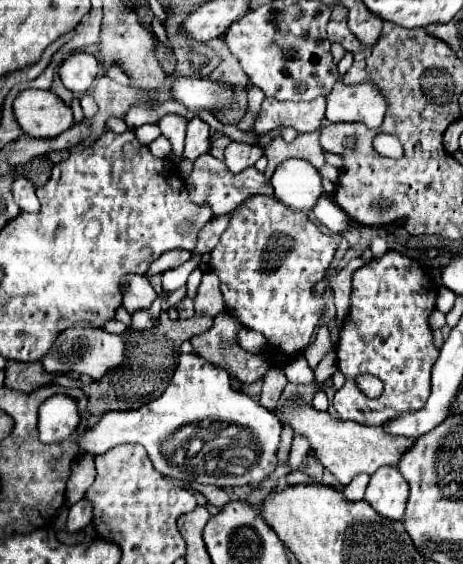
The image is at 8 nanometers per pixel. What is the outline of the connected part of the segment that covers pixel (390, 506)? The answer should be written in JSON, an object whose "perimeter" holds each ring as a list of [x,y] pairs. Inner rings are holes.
{"perimeter":[[[380,467],[370,477],[364,499],[384,517],[402,519],[408,499],[408,483],[400,475],[398,467]]]}

